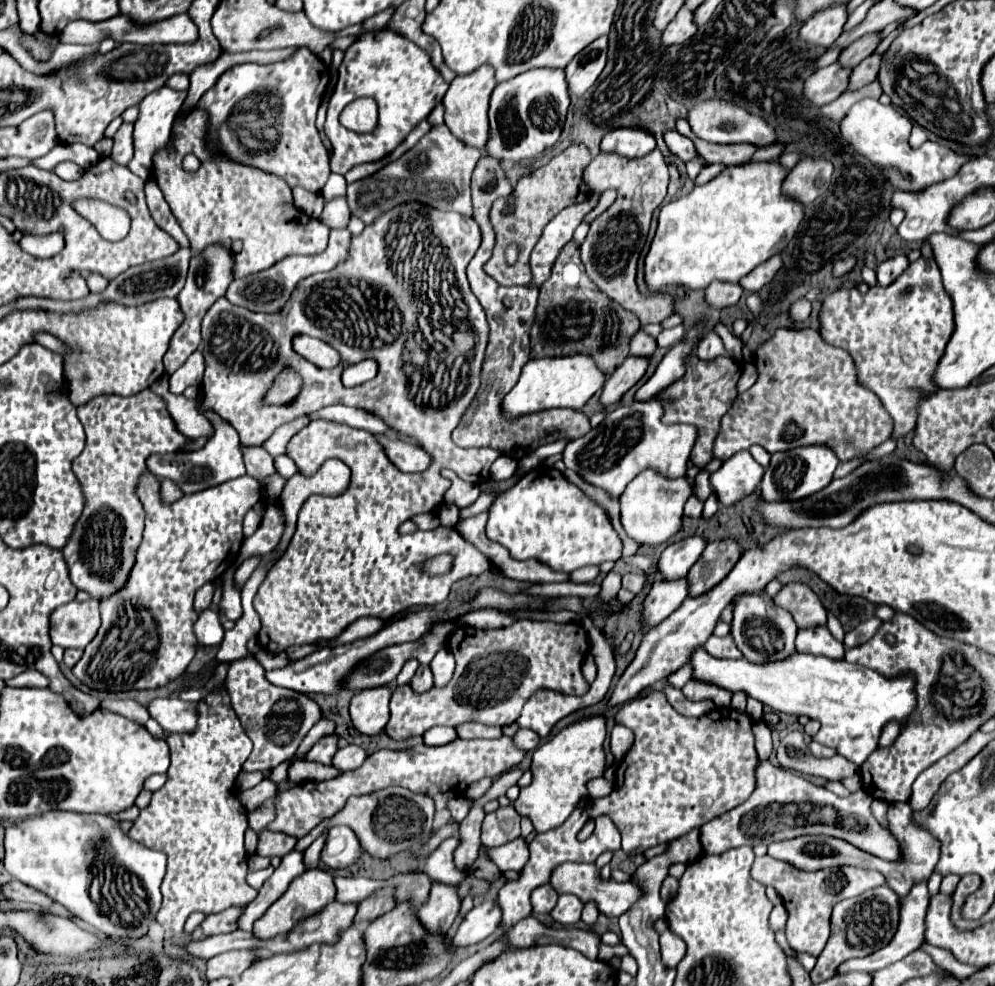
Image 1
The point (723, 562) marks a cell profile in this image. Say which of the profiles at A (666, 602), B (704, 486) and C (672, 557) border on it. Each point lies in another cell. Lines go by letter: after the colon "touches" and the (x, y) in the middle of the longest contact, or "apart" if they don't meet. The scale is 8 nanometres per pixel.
A: touches (687, 586)
B: apart
C: touches (695, 559)

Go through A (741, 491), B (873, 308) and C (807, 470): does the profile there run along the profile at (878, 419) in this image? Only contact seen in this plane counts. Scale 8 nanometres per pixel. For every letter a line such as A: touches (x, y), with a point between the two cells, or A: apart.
A: touches (734, 454)
B: touches (858, 382)
C: touches (811, 444)

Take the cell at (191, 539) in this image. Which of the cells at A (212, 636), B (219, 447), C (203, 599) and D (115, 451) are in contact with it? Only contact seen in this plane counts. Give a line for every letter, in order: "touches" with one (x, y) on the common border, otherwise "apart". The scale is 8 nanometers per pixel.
A: touches (193, 631)
B: touches (214, 486)
C: touches (195, 593)
D: touches (141, 539)

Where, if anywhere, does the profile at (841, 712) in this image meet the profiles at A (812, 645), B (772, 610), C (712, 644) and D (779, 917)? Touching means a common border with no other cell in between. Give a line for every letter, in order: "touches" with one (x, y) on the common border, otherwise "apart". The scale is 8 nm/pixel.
A: touches (820, 655)
B: touches (767, 663)
C: touches (720, 658)
D: apart

